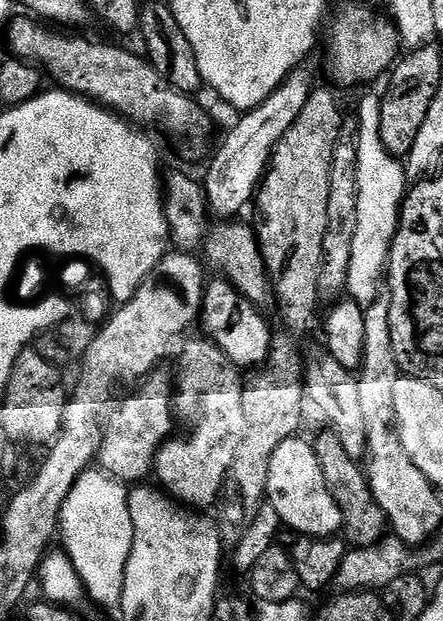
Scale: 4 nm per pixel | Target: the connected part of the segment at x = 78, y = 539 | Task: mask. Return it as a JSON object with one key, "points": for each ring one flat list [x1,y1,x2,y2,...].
{"points":[[102,470,82,472,73,490,69,490,69,498,65,498,65,506,59,515,61,540,63,536,64,544,62,547,73,562,77,574,83,579,83,586,90,599,92,601,95,599,99,604,118,605,123,599,125,572,135,537,133,518,129,514,129,502,127,501,128,491,128,485,122,480,116,480,114,476,109,476]]}

